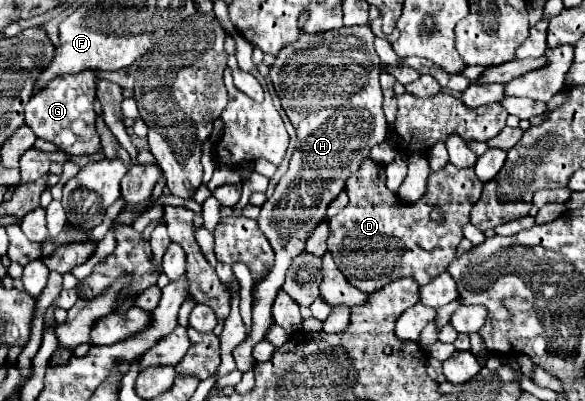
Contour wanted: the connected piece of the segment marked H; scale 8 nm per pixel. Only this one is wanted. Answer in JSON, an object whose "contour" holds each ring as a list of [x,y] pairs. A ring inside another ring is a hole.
{"contour":[[[369,25],[301,35],[297,43],[279,51],[279,57],[271,67],[273,87],[281,99],[283,111],[297,129],[299,141],[291,157],[289,171],[281,177],[275,193],[261,207],[261,215],[257,219],[275,251],[275,265],[255,287],[251,331],[245,341],[233,349],[239,371],[249,371],[255,365],[251,355],[253,345],[265,339],[265,333],[273,323],[271,305],[285,281],[287,267],[305,249],[309,229],[317,221],[325,219],[327,205],[341,193],[347,177],[359,169],[365,157],[369,157],[371,147],[383,143],[387,137],[387,123],[381,107],[383,93],[379,87],[381,63],[373,41],[375,35]],[[305,73],[313,73],[313,77],[303,77]]]}

